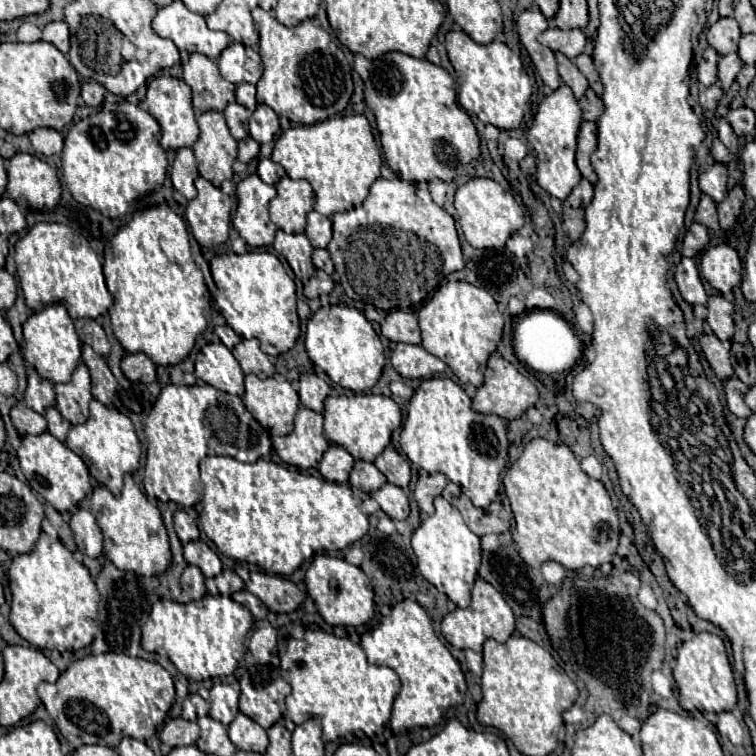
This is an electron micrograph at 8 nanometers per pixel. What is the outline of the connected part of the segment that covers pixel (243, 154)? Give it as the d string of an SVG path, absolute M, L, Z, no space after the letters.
M251 137L241 139L239 141L239 157L237 159L243 161L243 163L249 163L249 161L253 161L257 157L259 157L259 143L253 141Z

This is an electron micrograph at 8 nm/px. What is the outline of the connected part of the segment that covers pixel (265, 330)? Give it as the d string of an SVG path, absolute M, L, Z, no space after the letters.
M249 251L245 255L225 253L209 262L217 286L214 300L227 324L245 339L259 339L267 355L287 353L299 335L299 317L295 307L295 283L285 273L277 255L267 251Z

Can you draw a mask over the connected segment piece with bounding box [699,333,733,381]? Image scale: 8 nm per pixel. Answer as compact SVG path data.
M713 333L711 335L701 335L699 345L701 345L701 349L703 349L703 353L705 353L711 369L715 371L717 379L725 381L725 379L733 377L731 355L729 355L727 347L717 337L713 337Z

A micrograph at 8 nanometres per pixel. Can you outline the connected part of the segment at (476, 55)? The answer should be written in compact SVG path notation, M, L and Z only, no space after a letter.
M461 29L447 33L445 47L457 73L461 107L475 113L483 123L491 123L499 129L517 129L529 109L533 91L531 78L523 71L521 59L513 55L505 43L495 39L489 45L479 45Z

